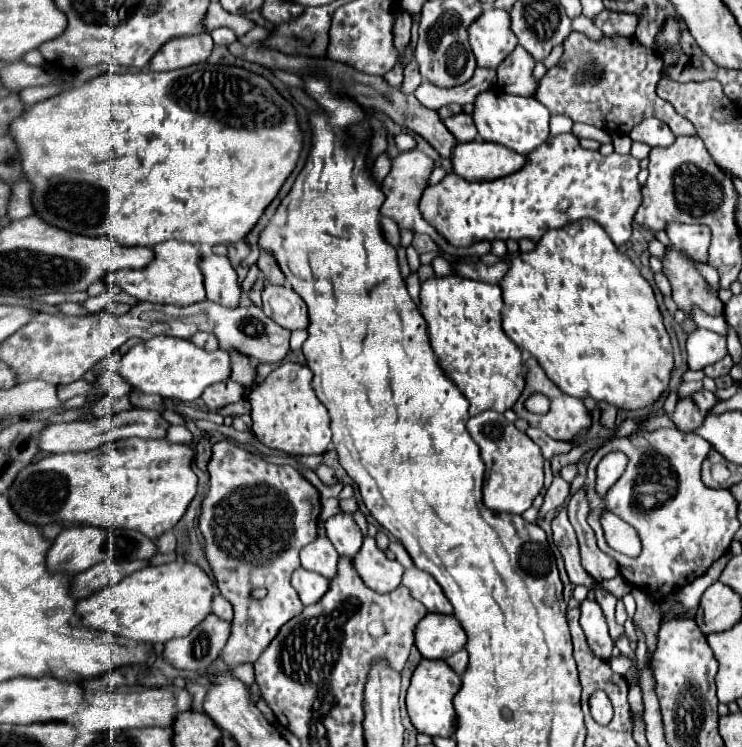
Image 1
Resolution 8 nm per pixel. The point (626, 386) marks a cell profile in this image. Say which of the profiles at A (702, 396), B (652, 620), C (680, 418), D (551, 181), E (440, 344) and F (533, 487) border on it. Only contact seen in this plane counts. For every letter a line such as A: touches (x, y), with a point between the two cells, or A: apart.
A: apart
B: apart
C: apart
D: touches (583, 219)
E: touches (501, 323)
F: apart

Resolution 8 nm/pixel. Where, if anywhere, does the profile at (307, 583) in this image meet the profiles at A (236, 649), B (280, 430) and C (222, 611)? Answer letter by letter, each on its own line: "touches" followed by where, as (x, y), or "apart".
A: touches (293, 586)
B: apart
C: apart

